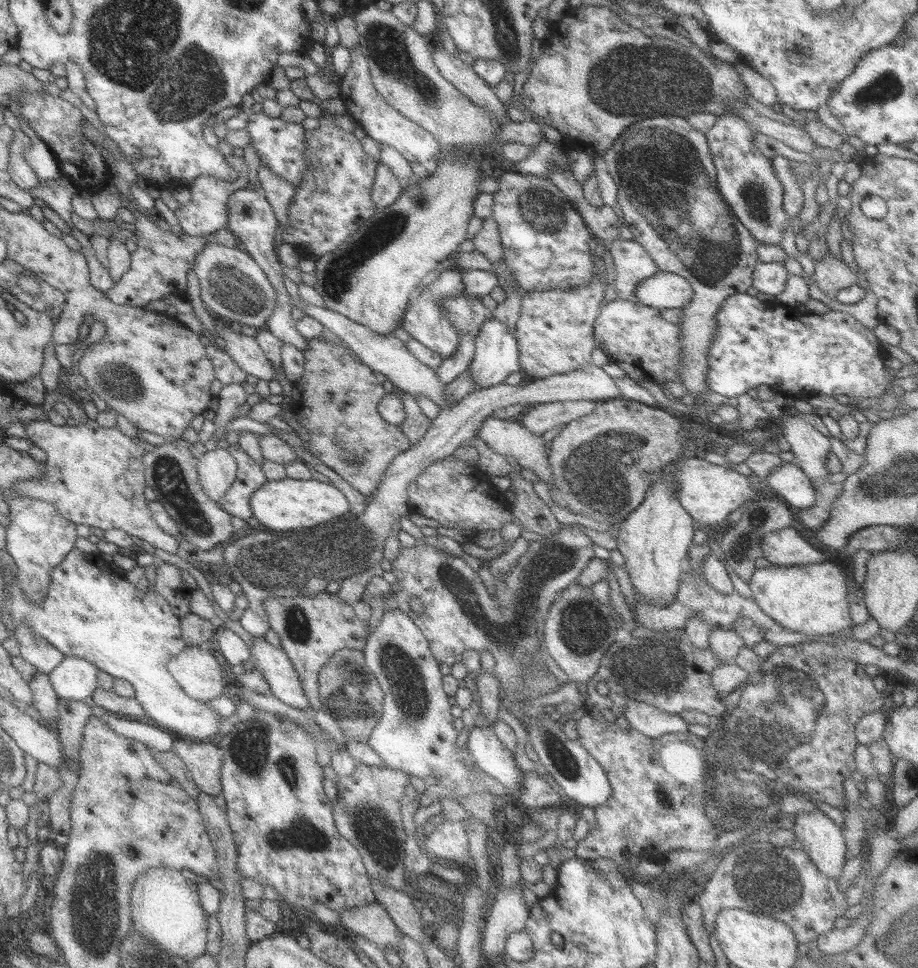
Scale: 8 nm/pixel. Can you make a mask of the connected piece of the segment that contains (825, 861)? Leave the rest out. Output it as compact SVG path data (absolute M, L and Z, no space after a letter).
M822 812L795 814L790 829L800 849L827 878L838 878L846 860L846 844L835 824Z

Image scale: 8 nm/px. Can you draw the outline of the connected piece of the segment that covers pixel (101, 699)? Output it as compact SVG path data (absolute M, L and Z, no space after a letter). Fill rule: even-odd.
M98 686L92 692L89 702L106 710L107 713L118 715L133 721L146 722L144 710L134 698L117 696L112 690L101 690Z

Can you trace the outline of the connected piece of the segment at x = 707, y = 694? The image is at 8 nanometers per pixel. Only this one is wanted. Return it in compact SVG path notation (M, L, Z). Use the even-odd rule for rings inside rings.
M628 637L621 641L613 641L609 648L603 653L603 656L599 659L595 674L590 678L590 682L587 682L587 698L583 703L583 709L586 711L586 714L594 718L595 720L602 720L602 722L611 722L614 723L615 719L619 716L622 716L624 708L626 707L626 702L624 700L638 700L639 702L646 702L649 706L654 706L667 714L678 715L682 710L691 709L692 711L702 712L707 716L716 716L718 717L724 709L724 704L726 701L726 695L721 692L713 690L713 687L710 685L709 677L710 672L717 665L720 665L722 662L718 661L718 658L714 656L714 653L711 652L708 648L695 648L692 644L685 644L682 640L675 642L668 642L666 640L657 640L655 637L644 638L641 637Z

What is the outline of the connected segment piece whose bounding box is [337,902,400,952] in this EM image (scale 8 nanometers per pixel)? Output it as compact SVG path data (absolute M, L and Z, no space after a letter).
M375 902L337 912L339 924L350 934L365 939L382 950L398 950L399 933L385 910Z

